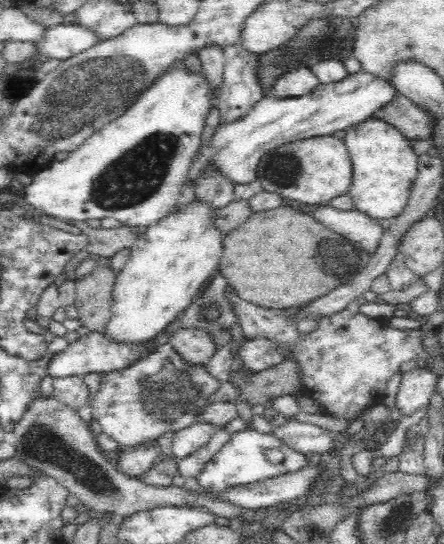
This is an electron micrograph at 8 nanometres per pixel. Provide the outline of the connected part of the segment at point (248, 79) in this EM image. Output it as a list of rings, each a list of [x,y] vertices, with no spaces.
[[[242,39],[224,48],[224,74],[223,88],[219,94],[219,100],[216,101],[217,110],[221,113],[223,121],[233,121],[249,113],[254,104],[261,101],[265,96],[265,90],[261,81],[261,55],[251,52],[243,45]]]

